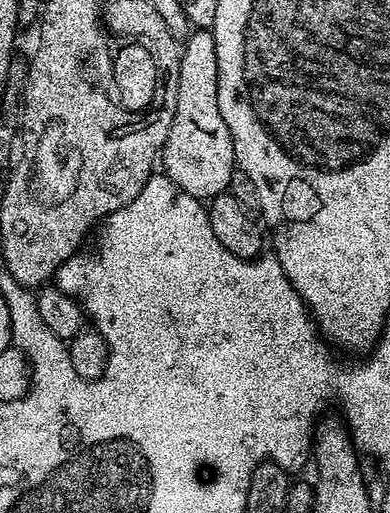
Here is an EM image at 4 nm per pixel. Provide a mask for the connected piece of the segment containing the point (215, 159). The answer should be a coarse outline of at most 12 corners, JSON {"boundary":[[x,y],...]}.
{"boundary":[[214,34],[182,44],[161,167],[209,201],[237,171]]}

